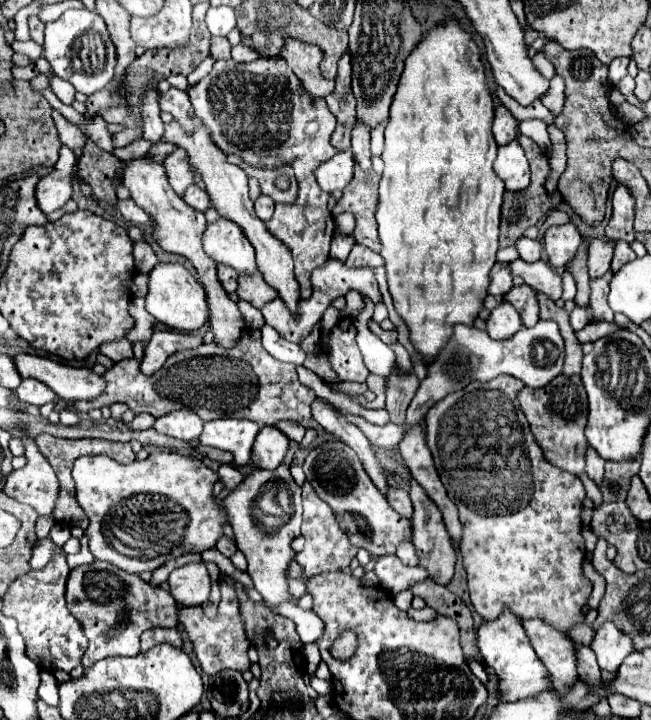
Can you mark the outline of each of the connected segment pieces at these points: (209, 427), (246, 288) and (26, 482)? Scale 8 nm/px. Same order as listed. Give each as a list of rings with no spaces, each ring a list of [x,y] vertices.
[[[238,418],[212,420],[204,424],[198,442],[202,446],[228,450],[234,454],[234,462],[238,466],[246,466],[250,462],[250,450],[258,432],[260,426],[252,420],[238,420]]]
[[[256,272],[256,276],[240,276],[236,294],[240,296],[240,300],[250,302],[254,308],[262,308],[276,298],[276,292],[268,284],[264,284],[260,272]]]
[[[20,424],[16,426],[16,430],[20,432],[20,440],[24,444],[24,456],[28,464],[8,474],[4,484],[4,494],[8,498],[14,498],[22,504],[32,506],[38,514],[52,518],[52,512],[58,500],[56,472],[50,466],[48,458],[38,450],[36,440],[32,440]]]

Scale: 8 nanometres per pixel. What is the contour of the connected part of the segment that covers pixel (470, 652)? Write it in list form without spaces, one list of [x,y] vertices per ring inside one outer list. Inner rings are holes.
[[[422,580],[422,582],[414,584],[414,586],[410,586],[410,590],[412,590],[414,596],[424,598],[426,604],[428,604],[430,608],[434,608],[438,614],[444,614],[444,616],[456,620],[456,624],[458,624],[458,628],[460,628],[460,642],[462,642],[462,650],[464,650],[466,658],[478,658],[478,660],[482,662],[482,658],[480,658],[480,654],[478,654],[478,648],[476,648],[476,638],[474,638],[474,620],[472,620],[472,612],[470,612],[470,608],[468,608],[468,606],[466,606],[466,604],[464,604],[456,594],[452,594],[450,590],[446,590],[444,586],[436,584],[436,582],[432,582],[432,580]]]

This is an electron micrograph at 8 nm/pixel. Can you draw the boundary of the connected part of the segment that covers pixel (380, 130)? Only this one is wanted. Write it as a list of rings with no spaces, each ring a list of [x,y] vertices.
[[[384,120],[382,124],[378,124],[372,132],[372,154],[374,156],[380,156],[382,154],[382,148],[384,148],[384,128],[386,128],[388,120]]]

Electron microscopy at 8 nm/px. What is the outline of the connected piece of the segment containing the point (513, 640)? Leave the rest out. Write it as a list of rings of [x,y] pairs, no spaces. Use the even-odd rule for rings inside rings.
[[[504,608],[504,612],[492,620],[482,622],[478,628],[478,648],[484,658],[484,664],[494,668],[498,676],[498,700],[500,702],[514,702],[522,698],[532,698],[540,694],[542,690],[554,690],[552,682],[548,678],[548,668],[540,662],[536,652],[532,650],[530,638],[520,622],[520,616],[516,616],[512,610]]]

